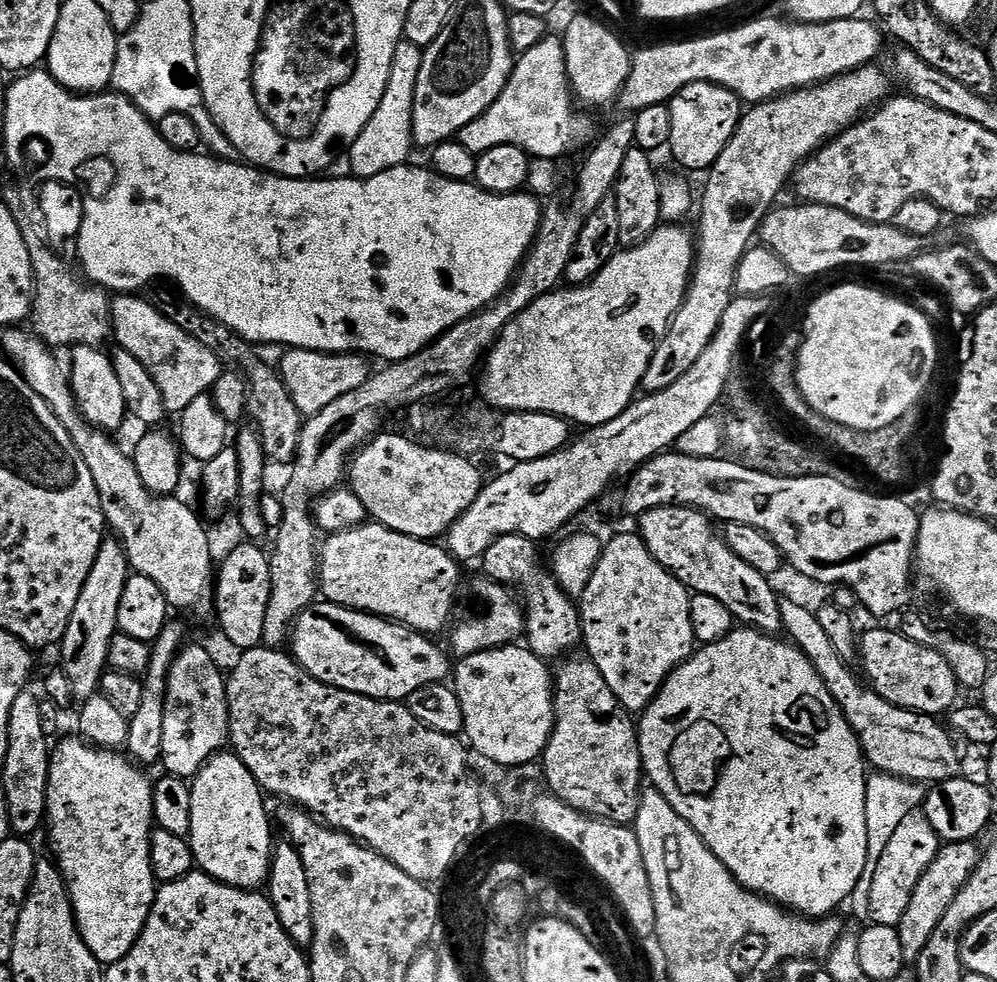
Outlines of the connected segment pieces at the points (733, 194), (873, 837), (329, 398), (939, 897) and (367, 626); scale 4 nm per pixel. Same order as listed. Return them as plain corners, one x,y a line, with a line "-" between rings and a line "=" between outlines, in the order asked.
875,63
867,64
822,84
797,88
775,100
753,104
741,115
730,142
726,142
726,150
722,150
707,169
704,201
698,204
699,212
701,208
700,236
698,232
688,295
646,370
642,385
645,393
661,392
674,386
674,382
702,358
702,350
710,346
714,334
722,326
722,316
734,299
738,262
742,262
761,224
777,203
776,195
787,184
789,187
797,168
828,141
836,139
889,99
889,73
876,67
=
872,774
868,777
866,786
866,838
868,839
868,857
866,858
866,870
862,870
862,878
858,878
858,886
854,886
850,907
858,919
867,921
870,916
870,889
873,888
874,870
877,870
885,847
889,845
893,833
901,821
909,817
912,812
921,811
926,788
914,780
903,780
897,776
885,776
=
288,348
285,353
285,356
280,360
280,364
278,363
278,371
290,398
294,398
294,406
298,406
301,417
304,418
326,410
326,406
330,406
330,402
335,402
342,395
358,389
358,386
362,386
374,373
373,366
368,365
371,364
369,357
355,352
337,354
335,352
311,352
301,348
=
975,843
944,844
940,852
930,863
929,868
922,874
911,895
910,906
906,914
902,915
898,931
902,938
902,954
905,961
915,962
920,956
920,951
926,942
930,942
930,936
934,930
938,930
938,922
942,922
942,914
954,902
954,898
962,890
962,886
968,884
968,879
974,874
974,870
980,862
981,849
=
317,602
296,619
290,633
290,652
305,672
324,684
375,700
404,702
414,690
449,679
449,653
432,640
423,632
413,632
383,616
356,612
342,604

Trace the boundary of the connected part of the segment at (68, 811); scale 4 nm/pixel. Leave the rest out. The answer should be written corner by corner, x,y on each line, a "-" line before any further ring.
73,734
69,740
64,740
60,745
53,747
48,761
48,789
46,790
46,832
48,828
48,840
52,843
51,855
54,863
64,875
64,881
68,887
68,897
72,900
72,913
76,916
76,929
80,931
80,936
86,942
90,954
99,960
101,965
107,966
117,964
134,946
134,942
142,934
142,930
148,921
148,915
152,909
152,903
156,900
156,889
158,881
154,870
150,866
150,842
154,831
154,802
152,801
153,781
148,781
148,776
143,767
137,766
127,755
116,750
97,750
87,740
79,735

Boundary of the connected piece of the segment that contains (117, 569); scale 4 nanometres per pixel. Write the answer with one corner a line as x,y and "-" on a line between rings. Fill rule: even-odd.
115,538
104,539
90,574
86,574
86,586
82,586
82,594
78,594
78,603
74,606
74,614
70,614
64,639
58,645
59,663
77,701
83,702
97,695
100,679
108,668
110,642
118,631
118,602
122,602
122,590
126,590
129,575
128,559
120,541

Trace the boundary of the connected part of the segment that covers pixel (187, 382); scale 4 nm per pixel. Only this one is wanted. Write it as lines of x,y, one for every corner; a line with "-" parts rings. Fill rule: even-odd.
120,294
111,301
112,334
115,343
126,349
154,378
162,394
162,402
169,413
179,414
194,402
194,398
207,396
222,374
222,365
213,352
206,350
198,338
190,338
182,326
174,326
156,309
151,299
140,294

